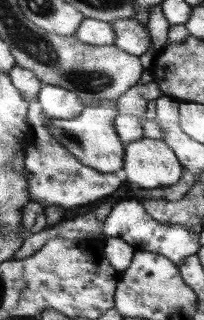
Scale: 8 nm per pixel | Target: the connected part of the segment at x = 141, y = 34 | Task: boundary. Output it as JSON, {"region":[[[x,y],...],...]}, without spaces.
{"region":[[[120,18],[109,22],[115,31],[114,45],[133,56],[140,57],[152,46],[148,28],[135,19]]]}

